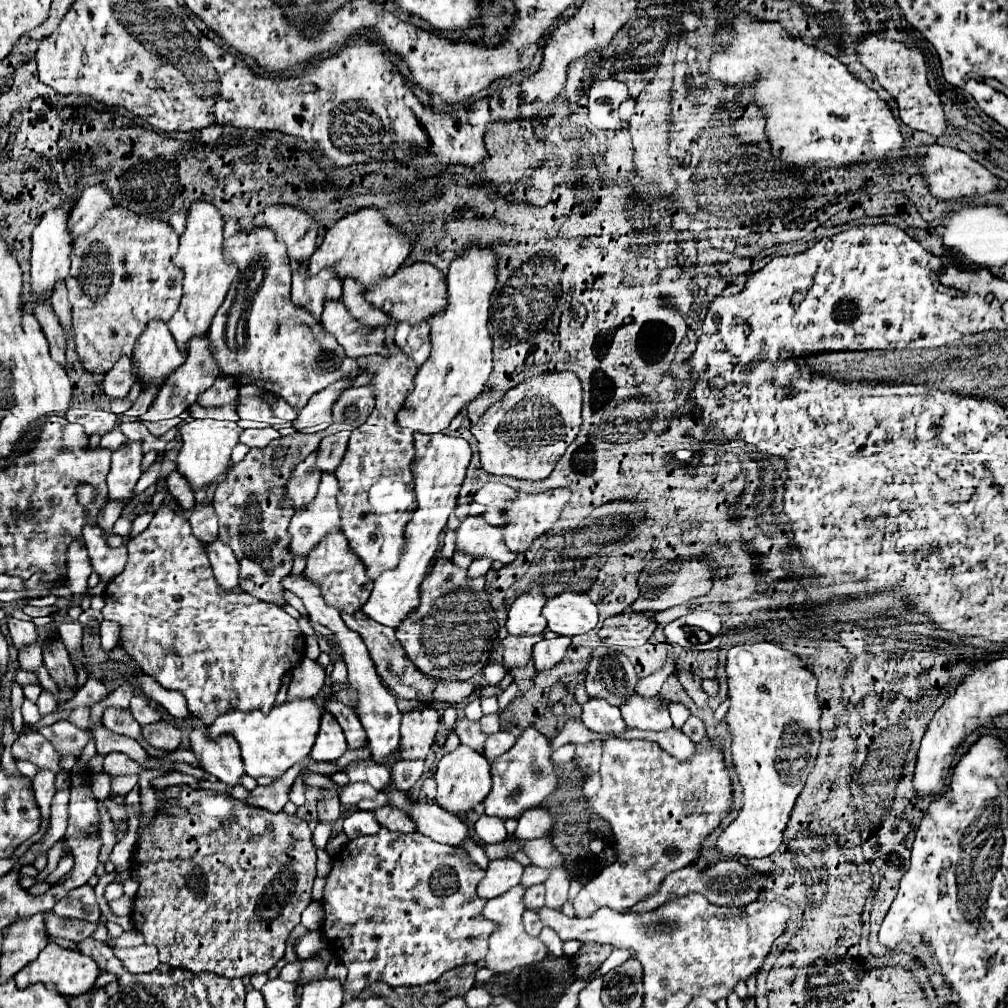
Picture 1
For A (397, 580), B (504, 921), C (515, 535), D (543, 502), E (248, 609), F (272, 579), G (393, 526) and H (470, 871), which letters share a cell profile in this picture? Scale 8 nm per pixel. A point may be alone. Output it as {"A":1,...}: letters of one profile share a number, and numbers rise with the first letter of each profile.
{"A":1,"B":2,"C":3,"D":3,"E":4,"F":5,"G":6,"H":7}

